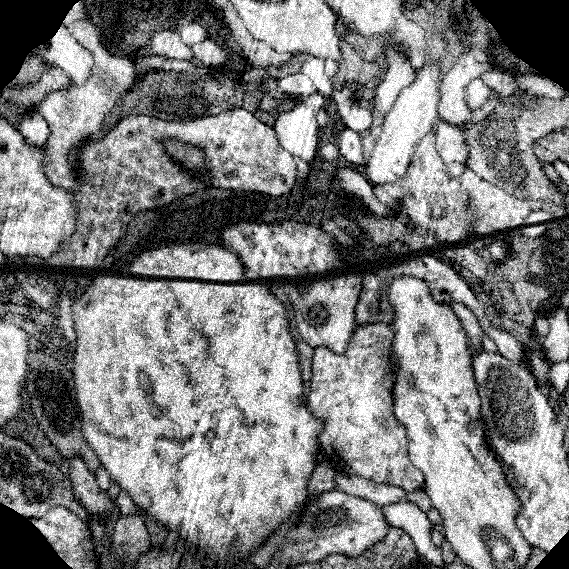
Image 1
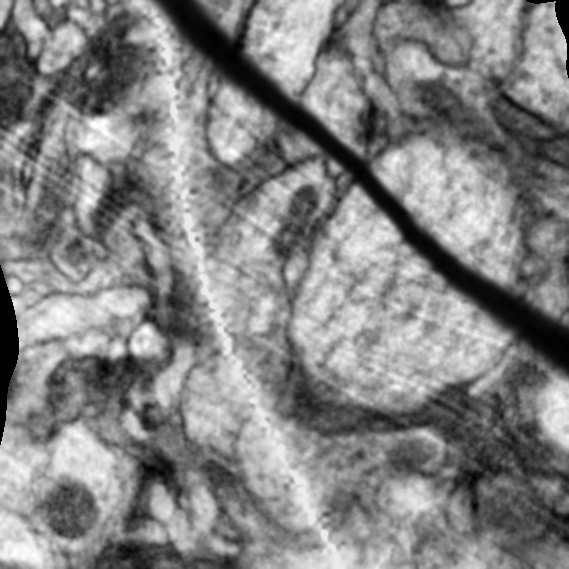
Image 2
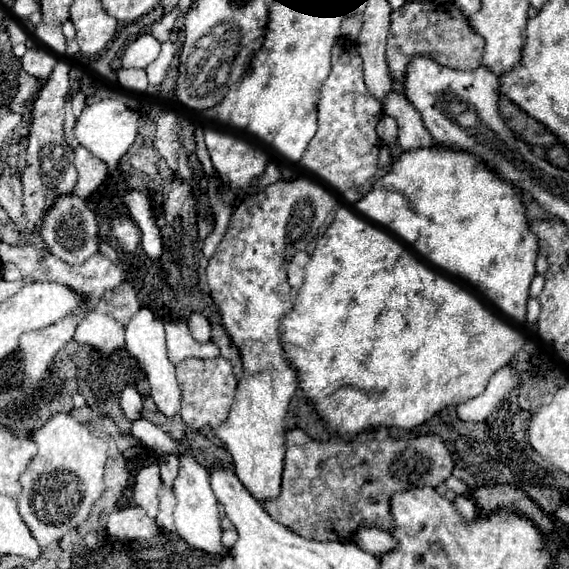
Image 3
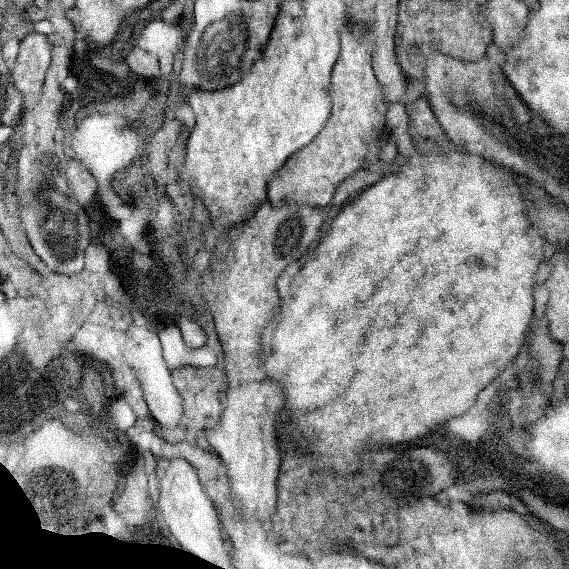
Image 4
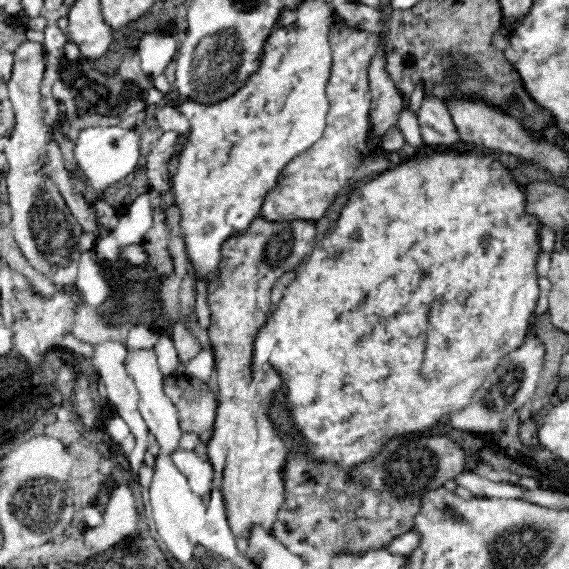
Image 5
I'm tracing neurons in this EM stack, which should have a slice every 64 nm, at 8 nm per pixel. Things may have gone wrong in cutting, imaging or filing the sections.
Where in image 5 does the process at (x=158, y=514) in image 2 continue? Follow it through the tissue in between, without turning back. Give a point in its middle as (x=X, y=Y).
(x=120, y=520)

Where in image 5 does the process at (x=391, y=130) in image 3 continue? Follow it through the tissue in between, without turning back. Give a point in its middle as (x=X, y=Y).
(x=407, y=122)

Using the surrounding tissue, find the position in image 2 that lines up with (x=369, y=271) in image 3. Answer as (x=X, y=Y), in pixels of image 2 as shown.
(x=368, y=262)

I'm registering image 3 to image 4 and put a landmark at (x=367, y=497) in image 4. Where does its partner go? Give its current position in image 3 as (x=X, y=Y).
(x=373, y=488)

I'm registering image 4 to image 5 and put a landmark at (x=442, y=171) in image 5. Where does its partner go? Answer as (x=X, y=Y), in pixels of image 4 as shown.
(x=436, y=182)

